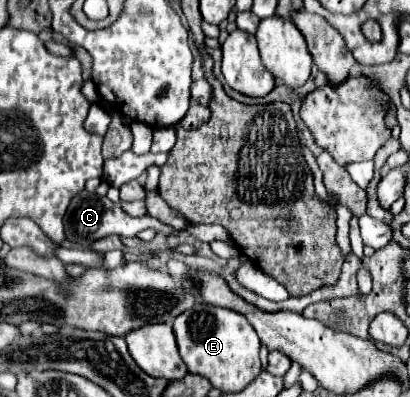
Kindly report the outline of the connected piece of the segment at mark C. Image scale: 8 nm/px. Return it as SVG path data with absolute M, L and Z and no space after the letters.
M82 191L78 193L68 211L66 211L66 219L64 219L64 229L66 229L66 237L82 247L88 247L92 241L100 239L100 237L106 237L106 235L120 235L120 237L130 237L130 235L136 235L140 233L142 229L148 229L148 227L154 227L158 233L162 233L164 237L172 237L178 233L178 229L150 217L150 215L144 215L140 219L134 219L130 217L122 207L120 203L112 203L108 197L98 197L96 193L90 193L90 191Z

